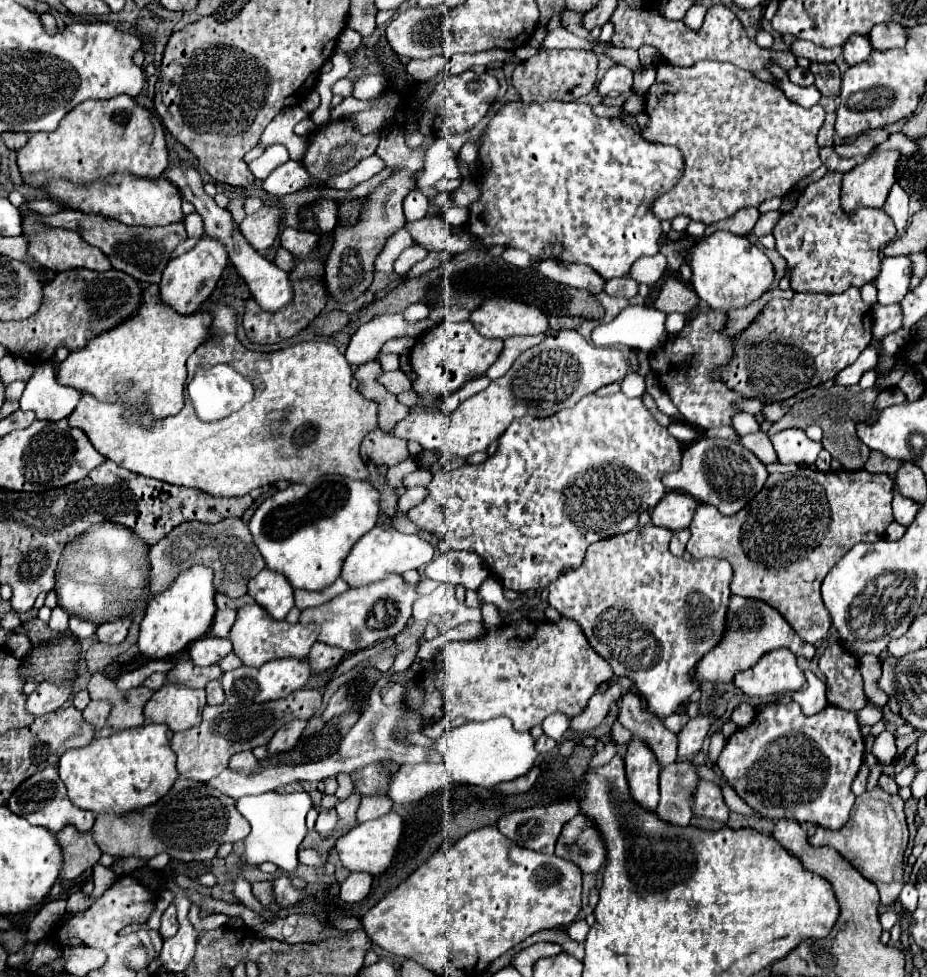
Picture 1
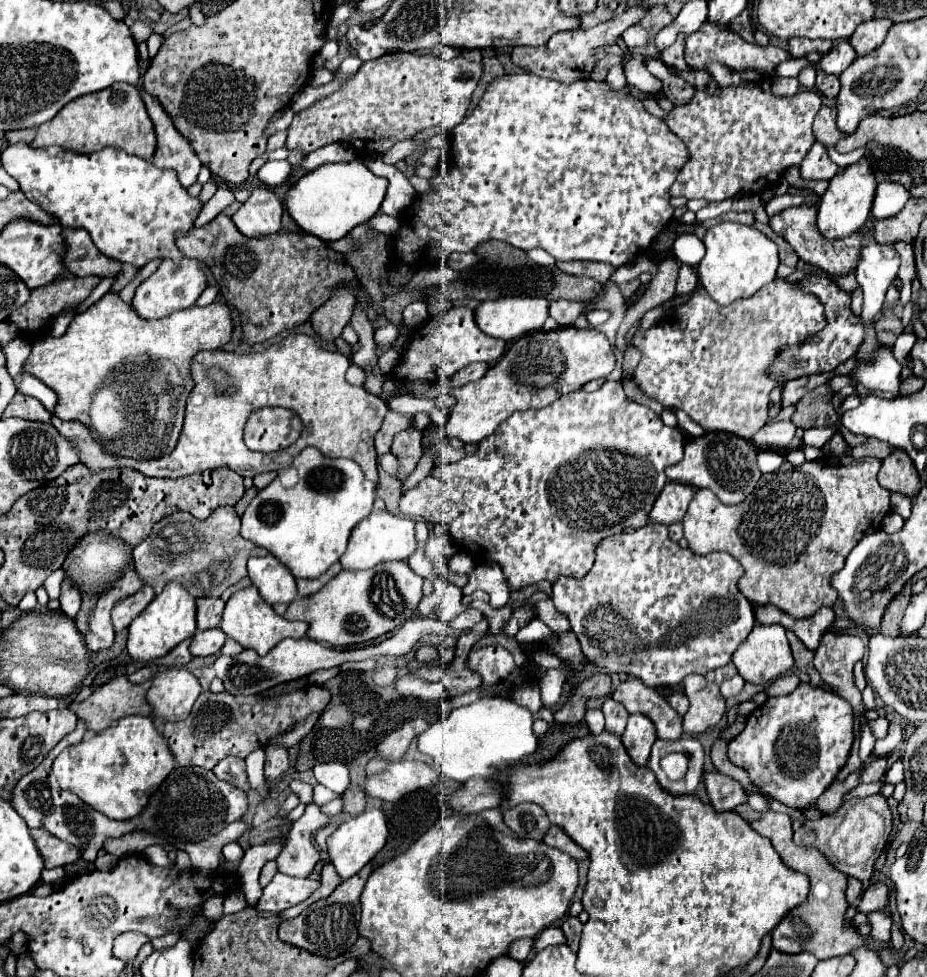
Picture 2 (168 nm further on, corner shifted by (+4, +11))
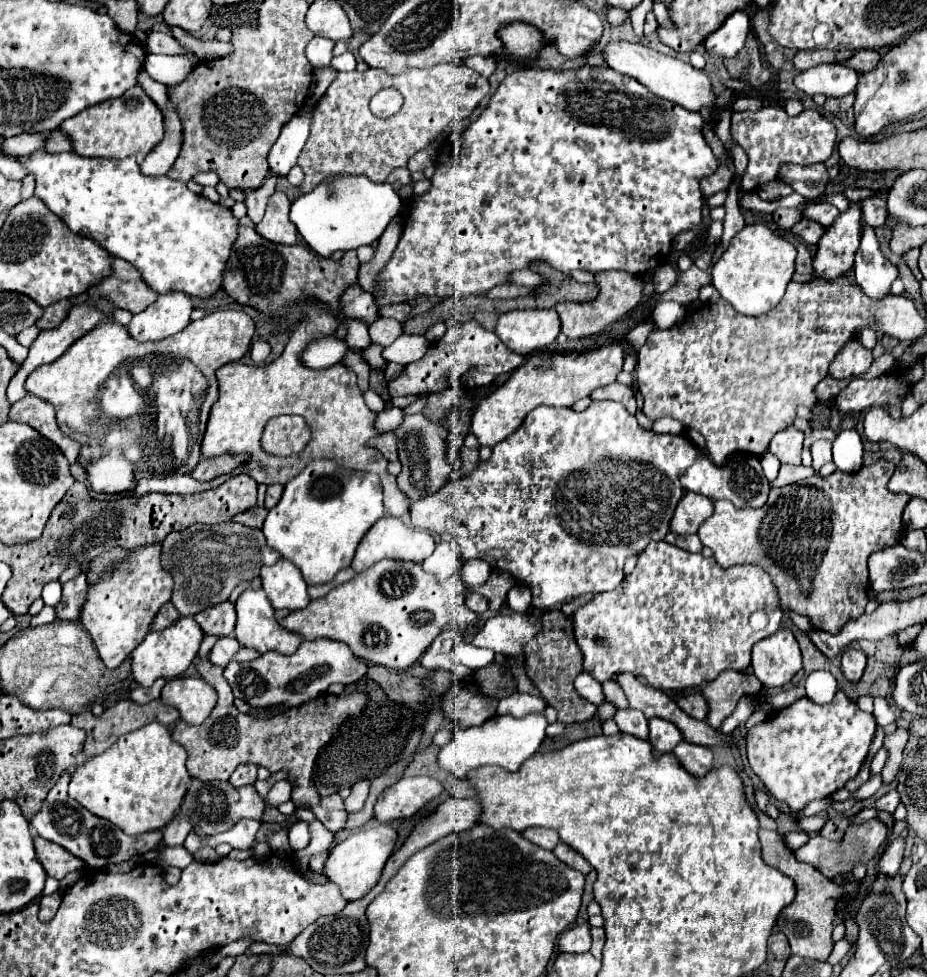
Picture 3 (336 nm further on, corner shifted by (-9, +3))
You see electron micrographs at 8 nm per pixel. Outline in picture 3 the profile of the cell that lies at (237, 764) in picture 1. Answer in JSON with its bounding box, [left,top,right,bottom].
[230,765,258,787]

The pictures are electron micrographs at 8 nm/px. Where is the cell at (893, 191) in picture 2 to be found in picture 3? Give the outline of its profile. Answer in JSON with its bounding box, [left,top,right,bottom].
[860,195,888,227]

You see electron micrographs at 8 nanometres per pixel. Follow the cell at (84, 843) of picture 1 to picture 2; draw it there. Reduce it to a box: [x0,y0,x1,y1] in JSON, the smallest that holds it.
[31,829,81,869]

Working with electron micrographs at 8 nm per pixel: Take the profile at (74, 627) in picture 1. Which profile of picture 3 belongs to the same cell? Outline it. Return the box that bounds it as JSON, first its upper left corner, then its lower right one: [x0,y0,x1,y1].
[56,573,88,619]

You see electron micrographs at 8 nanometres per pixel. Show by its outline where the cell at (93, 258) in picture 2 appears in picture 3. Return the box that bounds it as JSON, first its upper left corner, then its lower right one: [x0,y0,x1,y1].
[88,257,158,313]

